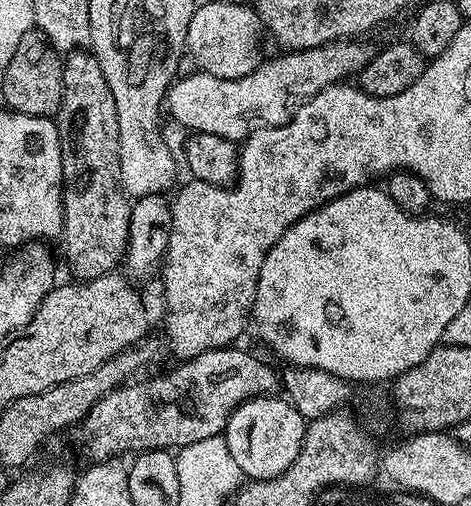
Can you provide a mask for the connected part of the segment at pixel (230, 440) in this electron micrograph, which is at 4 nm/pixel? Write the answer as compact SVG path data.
M284 396L251 398L230 416L223 437L234 464L238 464L245 479L277 478L298 456L304 443L306 419L297 412Z

